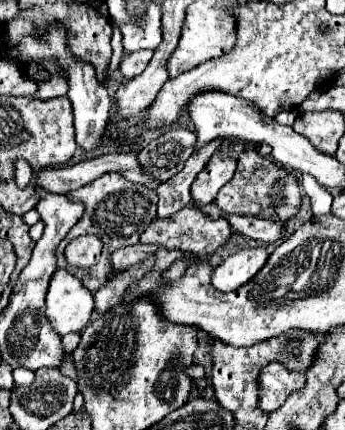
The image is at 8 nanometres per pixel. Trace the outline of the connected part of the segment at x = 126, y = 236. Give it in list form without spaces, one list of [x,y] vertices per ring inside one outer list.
[[[106,173],[98,179],[94,179],[90,185],[84,185],[82,189],[76,189],[74,193],[68,193],[70,201],[80,201],[86,205],[86,213],[82,215],[82,221],[78,221],[78,225],[74,225],[74,229],[70,229],[70,233],[66,235],[64,243],[74,241],[80,235],[96,235],[102,245],[104,245],[104,253],[98,265],[88,267],[88,269],[76,269],[70,267],[64,259],[64,251],[58,251],[58,265],[66,271],[70,271],[74,277],[78,277],[86,289],[90,289],[92,293],[96,293],[102,285],[106,285],[106,281],[110,279],[110,253],[114,253],[114,249],[120,247],[128,247],[128,245],[136,245],[140,241],[142,231],[158,217],[156,215],[156,203],[158,203],[158,195],[154,189],[148,189],[144,185],[136,185],[126,181],[120,173]]]

